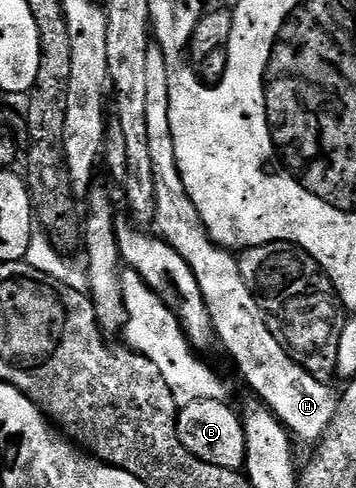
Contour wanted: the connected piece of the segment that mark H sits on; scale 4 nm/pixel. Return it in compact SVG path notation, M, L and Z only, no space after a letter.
M155 44L150 45L147 52L147 136L149 138L148 150L151 152L152 171L155 176L155 200L157 204L157 218L155 230L160 237L169 243L191 268L195 280L199 284L199 292L203 292L203 300L207 304L207 312L211 316L213 333L216 341L233 357L239 373L245 377L245 382L258 394L260 401L269 407L269 411L277 417L282 426L289 431L294 439L302 438L305 442L316 444L327 432L331 420L337 411L337 398L329 391L330 387L324 382L315 380L300 364L296 357L287 353L281 347L281 341L273 333L265 313L257 297L247 288L241 275L241 263L225 247L217 245L211 240L195 204L191 204L191 196L187 188L183 188L183 176L179 172L179 164L175 160L175 140L171 136L171 96L169 95L169 73L163 52Z

